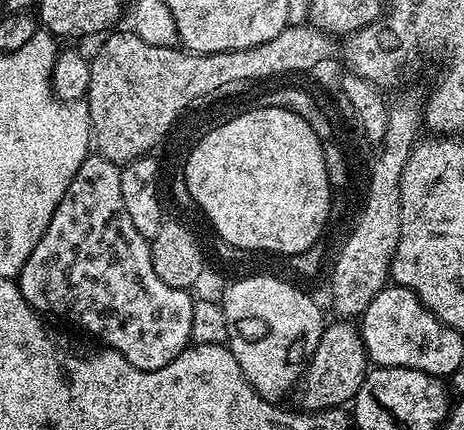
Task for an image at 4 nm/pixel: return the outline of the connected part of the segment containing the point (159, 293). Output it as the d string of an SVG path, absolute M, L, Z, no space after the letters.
M90 155L84 160L82 167L78 167L70 187L66 187L66 195L62 195L62 199L42 235L42 239L38 239L38 247L34 247L34 251L30 251L30 259L26 259L26 263L20 269L18 284L22 299L26 299L26 303L30 303L30 307L35 309L37 313L41 315L53 313L54 316L61 317L62 320L69 321L70 324L77 325L80 329L85 329L92 336L89 338L95 339L101 346L118 351L134 367L138 367L142 371L158 371L170 364L183 349L189 348L192 339L190 335L190 319L194 319L194 307L192 306L194 297L189 290L175 289L168 286L167 283L162 283L162 279L158 279L158 274L154 272L152 246L149 238L138 235L138 231L126 211L126 203L122 203L120 170L121 166L99 155Z

